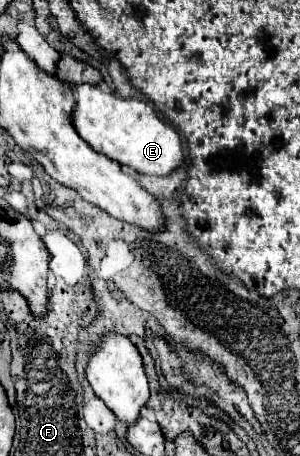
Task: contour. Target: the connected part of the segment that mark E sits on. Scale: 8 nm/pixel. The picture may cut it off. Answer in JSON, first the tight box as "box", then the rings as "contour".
{"box":[73,85,183,175],"contour":[[[77,85],[77,103],[73,109],[73,125],[83,141],[87,141],[97,153],[107,155],[113,161],[129,165],[137,173],[145,175],[169,175],[183,161],[181,137],[159,119],[155,109],[135,97],[121,97],[119,93],[107,93],[99,85]]]}

